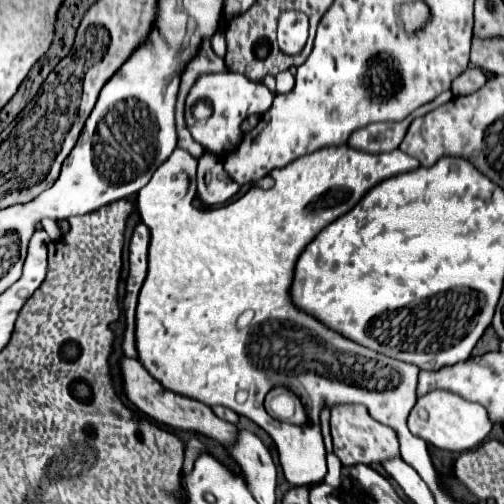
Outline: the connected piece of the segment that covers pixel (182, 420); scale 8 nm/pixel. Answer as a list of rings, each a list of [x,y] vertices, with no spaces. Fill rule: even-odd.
[[[123,356],[121,362],[119,362],[119,370],[121,370],[121,378],[123,378],[123,392],[127,396],[127,400],[131,404],[135,404],[143,414],[147,414],[149,418],[161,422],[161,424],[167,424],[171,428],[177,428],[177,430],[189,430],[189,432],[197,432],[197,434],[203,434],[223,446],[229,446],[237,440],[239,436],[239,428],[237,424],[227,424],[225,420],[219,420],[213,410],[197,400],[191,400],[191,398],[185,398],[185,396],[179,396],[175,392],[169,392],[169,390],[163,390],[163,386],[153,378],[149,376],[149,372],[133,358],[129,356]]]

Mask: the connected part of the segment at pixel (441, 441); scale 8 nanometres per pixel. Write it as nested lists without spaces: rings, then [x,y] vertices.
[[[431,390],[425,396],[421,396],[409,414],[407,426],[411,434],[423,438],[425,442],[441,450],[449,450],[449,452],[467,452],[479,446],[491,432],[487,410],[481,404],[463,400],[461,396],[447,392],[447,390]]]

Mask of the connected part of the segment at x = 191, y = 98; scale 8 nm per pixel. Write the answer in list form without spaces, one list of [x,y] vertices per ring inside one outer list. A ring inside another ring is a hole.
[[[223,72],[223,74],[205,74],[201,76],[189,96],[187,96],[187,126],[193,134],[193,138],[207,150],[215,152],[217,156],[229,154],[237,144],[239,144],[239,126],[243,122],[243,118],[257,114],[257,110],[269,110],[271,102],[273,102],[275,94],[265,86],[265,84],[255,84],[253,80],[249,80],[247,76],[239,74],[239,72]],[[201,100],[207,100],[211,104],[213,114],[207,118],[207,122],[199,122],[193,116],[193,106]]]

